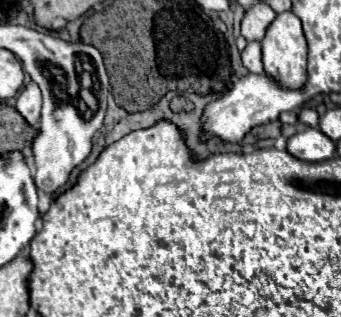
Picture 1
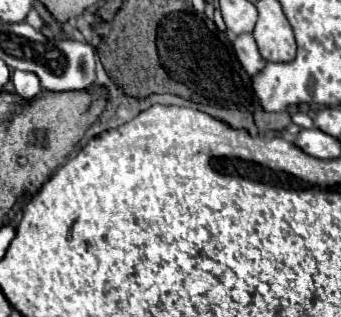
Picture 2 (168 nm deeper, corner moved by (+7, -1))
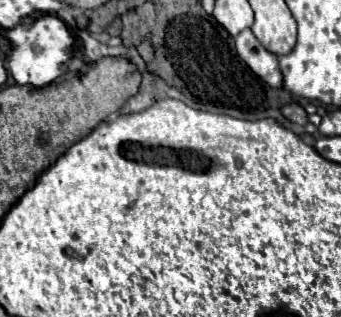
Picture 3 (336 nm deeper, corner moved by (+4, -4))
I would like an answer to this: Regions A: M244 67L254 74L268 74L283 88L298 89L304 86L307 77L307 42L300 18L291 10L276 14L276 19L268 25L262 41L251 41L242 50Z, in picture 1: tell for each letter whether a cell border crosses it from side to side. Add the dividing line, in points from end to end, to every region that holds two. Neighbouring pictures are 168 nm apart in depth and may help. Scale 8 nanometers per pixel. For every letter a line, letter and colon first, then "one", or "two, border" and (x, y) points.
A: two, border (260, 42), (261, 60), (265, 72)

